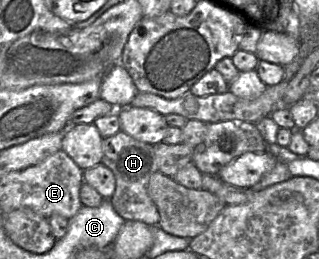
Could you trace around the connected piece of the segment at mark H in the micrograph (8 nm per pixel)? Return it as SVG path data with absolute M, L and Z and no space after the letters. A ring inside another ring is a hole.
M119 131L103 139L102 164L108 167L115 176L115 191L109 199L115 211L125 221L133 220L150 226L158 225L160 215L147 190L151 176L158 172L154 158L154 145L138 141L125 132Z

